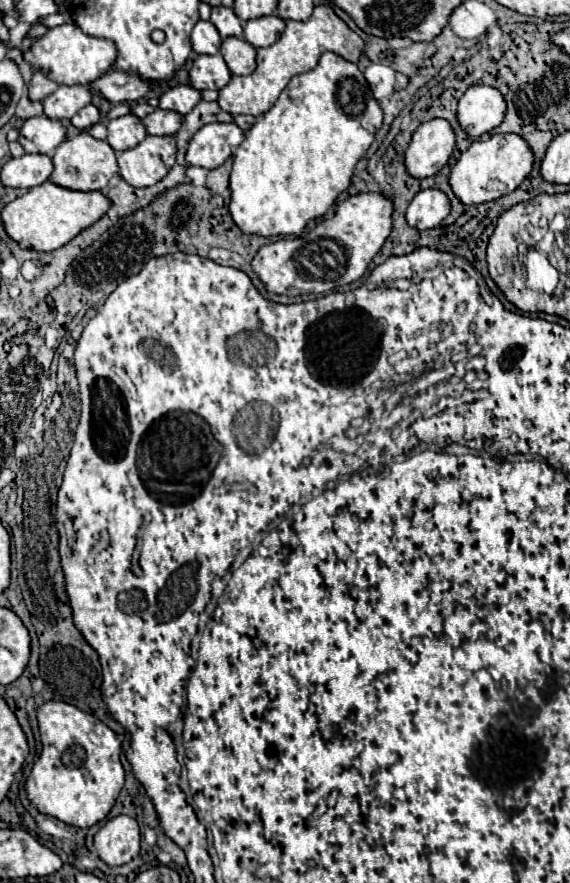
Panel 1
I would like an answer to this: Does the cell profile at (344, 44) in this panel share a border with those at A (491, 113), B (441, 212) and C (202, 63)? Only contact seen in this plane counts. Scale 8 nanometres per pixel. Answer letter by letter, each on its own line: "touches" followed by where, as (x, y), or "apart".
A: apart
B: apart
C: touches (226, 84)

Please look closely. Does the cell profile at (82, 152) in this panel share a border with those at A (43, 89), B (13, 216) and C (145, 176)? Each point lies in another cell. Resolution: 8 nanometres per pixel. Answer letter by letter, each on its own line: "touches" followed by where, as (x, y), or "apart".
A: apart
B: touches (75, 189)
C: touches (117, 163)

